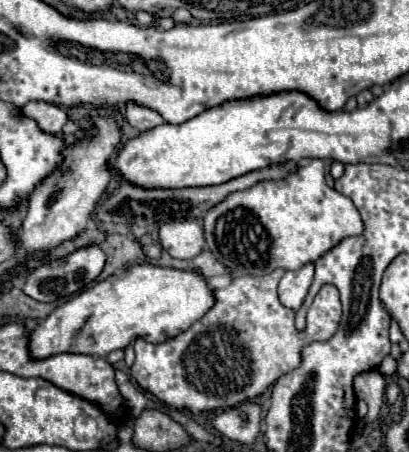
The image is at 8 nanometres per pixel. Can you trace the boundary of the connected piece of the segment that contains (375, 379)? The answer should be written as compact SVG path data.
M370 370L370 372L362 372L358 374L353 381L353 388L356 398L362 398L366 404L368 404L368 414L364 418L364 426L374 422L380 414L380 406L384 402L384 393L386 389L386 378L376 372L376 370Z

